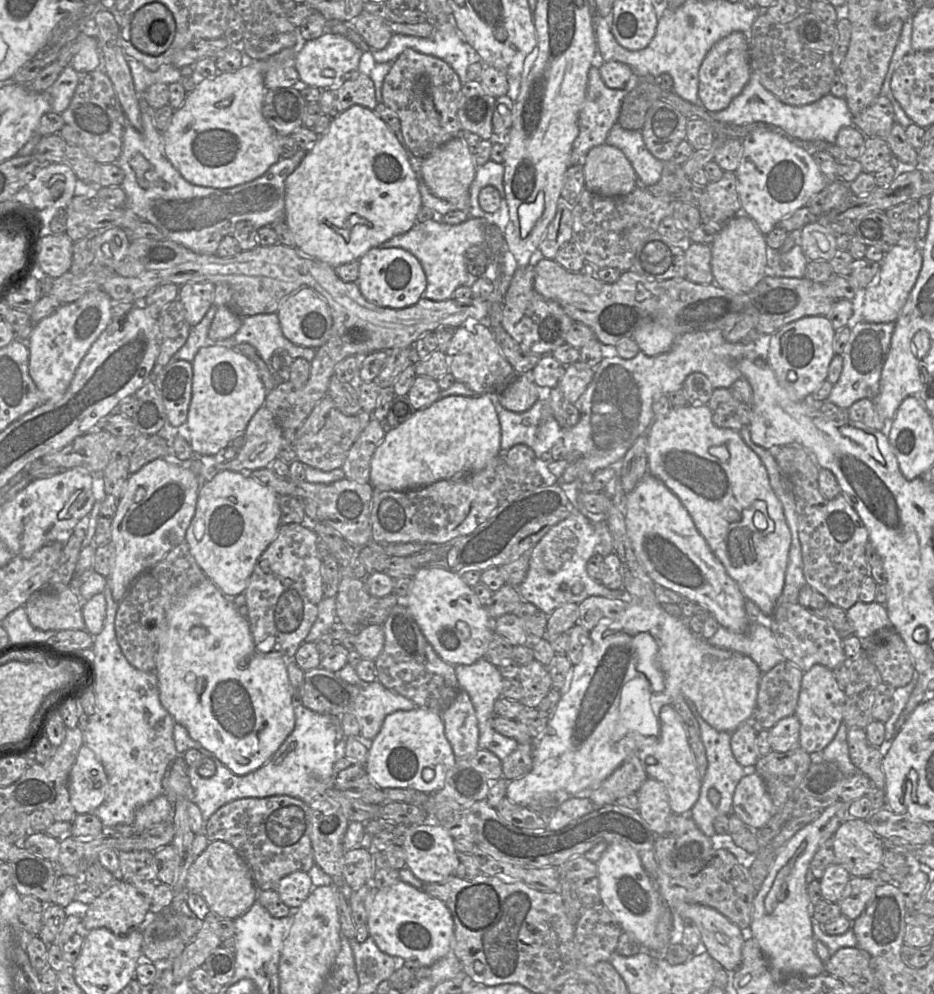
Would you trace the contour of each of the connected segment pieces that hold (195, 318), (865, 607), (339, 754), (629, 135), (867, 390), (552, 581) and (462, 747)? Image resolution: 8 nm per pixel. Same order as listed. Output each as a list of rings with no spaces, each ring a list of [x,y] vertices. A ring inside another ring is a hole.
[[[210,282],[186,283],[179,287],[178,299],[185,308],[190,326],[197,325],[213,304],[216,285]]]
[[[859,600],[846,611],[846,616],[853,627],[853,635],[860,640],[869,638],[883,628],[891,627],[885,605],[876,601],[863,603]]]
[[[301,702],[295,705],[294,729],[280,748],[260,768],[243,776],[235,775],[218,759],[216,771],[210,778],[201,777],[197,769],[189,768],[188,775],[194,791],[193,802],[207,822],[223,805],[241,798],[265,798],[287,795],[310,805],[321,794],[333,787],[333,768],[344,757],[343,729],[332,724],[331,716],[314,712]]]
[[[616,122],[606,143],[624,153],[635,171],[637,186],[647,188],[660,181],[664,162],[655,158],[646,148],[641,131],[624,129]]]
[[[861,321],[851,330],[849,341],[842,354],[843,369],[839,380],[833,384],[830,402],[849,409],[856,401],[864,398],[875,400],[879,394],[880,378],[890,348],[895,323],[869,323]]]
[[[580,511],[573,512],[554,525],[529,552],[529,569],[518,587],[522,600],[532,603],[547,616],[565,603],[573,602],[579,605],[591,596],[620,599],[627,604],[631,603],[632,597],[623,586],[618,590],[610,590],[587,574],[587,562],[595,553],[595,546],[593,523]],[[563,584],[567,585],[565,592],[561,589]]]
[[[459,690],[454,702],[442,714],[445,735],[456,759],[475,753],[478,747],[478,721],[470,696]]]

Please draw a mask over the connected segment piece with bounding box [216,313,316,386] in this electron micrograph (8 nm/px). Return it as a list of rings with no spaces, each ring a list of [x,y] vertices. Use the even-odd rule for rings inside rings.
[[[277,313],[243,317],[240,329],[232,337],[216,343],[226,347],[243,343],[252,345],[273,374],[275,386],[282,383],[281,377],[275,373],[271,364],[272,355],[276,350],[285,350],[293,359],[301,357],[309,363],[316,351],[289,341],[282,333]]]

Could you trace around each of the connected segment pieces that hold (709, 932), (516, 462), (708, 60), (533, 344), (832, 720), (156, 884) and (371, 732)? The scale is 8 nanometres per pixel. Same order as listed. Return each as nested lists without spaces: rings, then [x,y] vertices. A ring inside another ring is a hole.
[[[682,903],[675,910],[684,921],[696,925],[705,950],[727,972],[741,965],[744,930],[709,906]]]
[[[517,444],[507,452],[502,452],[502,454],[504,454],[504,463],[512,468],[516,468],[518,472],[538,473],[547,486],[558,483],[557,478],[548,468],[550,460],[538,458],[527,445]]]
[[[732,32],[719,40],[705,56],[699,70],[699,101],[708,112],[727,108],[750,80],[750,44],[743,32]]]
[[[535,252],[528,266],[516,269],[505,296],[502,317],[504,330],[520,345],[522,351],[539,357],[550,355],[564,344],[574,322],[557,302],[544,298],[535,290],[534,265],[541,257]]]
[[[816,664],[803,673],[795,716],[800,722],[799,747],[811,756],[821,755],[835,738],[843,722],[845,698],[845,691],[838,685],[833,671],[829,668]]]
[[[149,850],[118,852],[118,876],[134,886],[150,905],[151,913],[170,905],[174,898],[172,886],[161,882],[157,875],[155,853]]]
[[[376,679],[360,685],[360,693],[351,712],[357,717],[359,736],[372,742],[380,732],[387,715],[395,711],[412,710],[415,707],[413,701],[387,689]]]

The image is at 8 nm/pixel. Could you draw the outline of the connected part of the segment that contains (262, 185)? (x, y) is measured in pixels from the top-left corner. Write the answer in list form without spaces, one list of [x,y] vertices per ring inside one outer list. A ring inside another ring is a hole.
[[[127,56],[127,60],[134,81],[135,91],[140,99],[143,131],[138,131],[126,122],[122,137],[122,151],[119,158],[115,161],[115,164],[124,171],[124,179],[120,187],[126,194],[125,206],[131,209],[139,218],[153,224],[159,230],[162,239],[176,242],[200,254],[216,254],[222,238],[228,234],[232,235],[235,225],[240,221],[249,221],[256,229],[269,226],[276,221],[285,221],[285,182],[303,160],[307,150],[299,149],[292,157],[279,159],[262,176],[231,188],[217,189],[193,185],[186,181],[168,160],[165,154],[162,132],[153,123],[154,109],[149,107],[142,98],[142,94],[153,84],[164,83],[169,85],[175,82],[180,83],[181,70],[172,65],[163,64],[158,70],[150,71],[133,57]],[[135,154],[141,154],[149,165],[149,168],[139,177],[137,177],[136,172],[130,166],[130,159]]]

